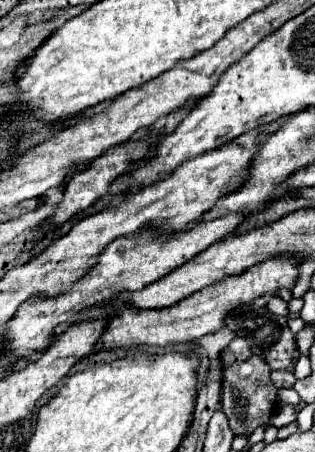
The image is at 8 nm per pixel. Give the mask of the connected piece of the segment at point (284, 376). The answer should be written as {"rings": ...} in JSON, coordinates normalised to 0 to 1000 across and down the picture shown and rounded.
{"rings":[[[933,808],[927,816],[895,816],[895,821],[863,821],[863,847],[889,861],[889,856],[927,856],[940,847],[933,834]]]}

